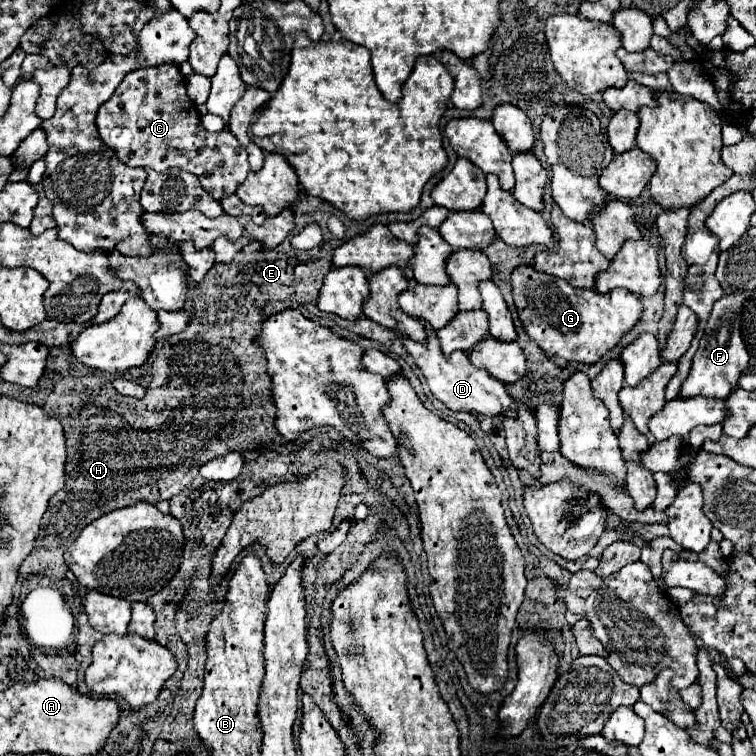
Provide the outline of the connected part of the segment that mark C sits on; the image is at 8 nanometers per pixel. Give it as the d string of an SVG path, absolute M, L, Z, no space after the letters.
M175 65L137 69L137 71L129 73L123 79L123 83L115 89L113 97L105 105L101 105L101 109L97 113L97 127L99 127L101 139L117 153L121 163L125 163L129 167L145 167L145 169L157 169L157 171L167 171L173 167L185 169L199 177L201 187L215 201L221 201L223 197L233 195L237 191L237 187L249 175L247 153L229 131L221 131L221 133L205 131L201 125L199 111L193 107L195 107L195 103L189 99L183 75Z

